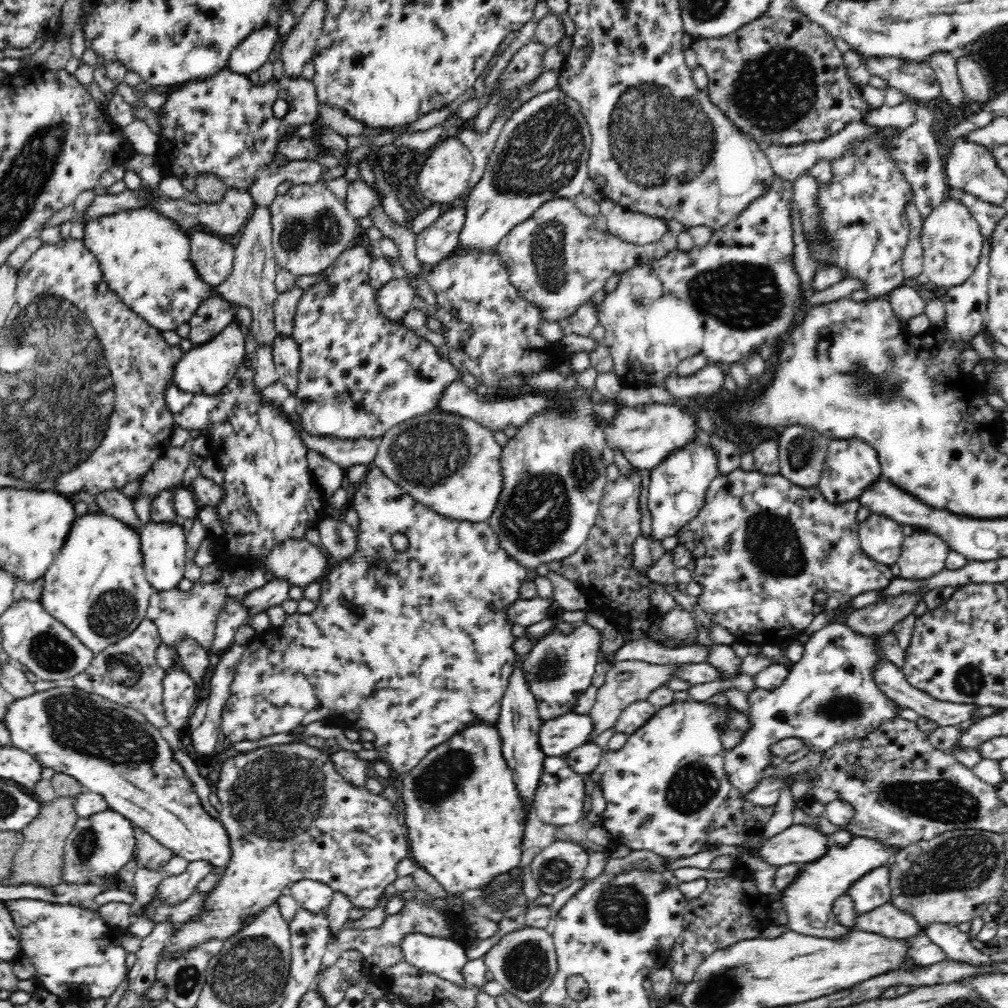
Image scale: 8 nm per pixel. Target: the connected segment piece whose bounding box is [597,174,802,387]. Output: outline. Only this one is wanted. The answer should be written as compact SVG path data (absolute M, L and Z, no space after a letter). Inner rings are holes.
M774 174L772 186L738 216L714 230L702 248L694 246L691 252L677 248L658 261L633 266L620 274L614 291L606 294L599 304L597 315L606 329L601 344L612 357L616 377L622 380L632 374L634 383L646 381L664 387L677 365L686 358L702 354L712 365L722 363L731 367L735 363L745 364L758 355L762 345L780 346L782 336L793 326L802 307L802 284L793 261L793 210L793 183Z

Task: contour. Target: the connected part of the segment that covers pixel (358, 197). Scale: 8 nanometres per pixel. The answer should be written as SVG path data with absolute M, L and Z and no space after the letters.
M363 180L349 181L345 201L346 208L356 220L356 224L360 218L368 216L372 209L381 205L378 192Z

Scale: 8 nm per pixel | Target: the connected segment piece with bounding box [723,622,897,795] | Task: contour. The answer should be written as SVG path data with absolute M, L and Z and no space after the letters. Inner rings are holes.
M828 622L822 628L812 632L808 640L803 643L802 658L789 667L788 676L784 682L774 690L756 687L751 692L746 692L749 704L746 718L750 726L744 730L740 742L728 750L724 750L723 767L728 775L734 790L746 795L764 779L764 769L770 747L784 738L798 738L813 744L814 749L828 750L836 742L862 738L869 732L874 732L884 720L896 719L896 706L894 701L888 699L878 689L872 679L872 668L881 659L876 653L876 637L864 637L852 631L845 622Z

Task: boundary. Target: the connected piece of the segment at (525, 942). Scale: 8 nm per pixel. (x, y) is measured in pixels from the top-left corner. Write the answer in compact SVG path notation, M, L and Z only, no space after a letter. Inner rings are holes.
M519 926L516 931L503 934L498 942L483 955L487 970L494 974L493 980L516 994L522 1002L536 1000L550 986L557 973L557 954L549 928Z

